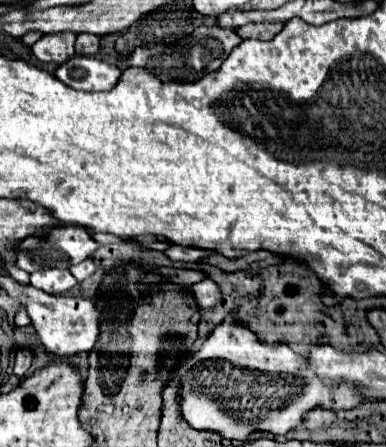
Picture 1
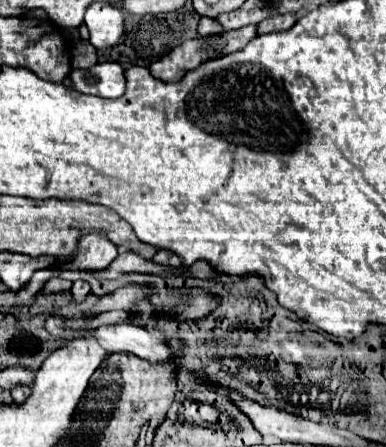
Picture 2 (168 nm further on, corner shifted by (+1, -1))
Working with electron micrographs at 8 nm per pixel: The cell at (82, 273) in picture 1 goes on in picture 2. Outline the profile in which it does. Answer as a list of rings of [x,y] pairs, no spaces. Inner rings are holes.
[[[80,280],[74,282],[72,288],[70,288],[72,302],[84,302],[86,296],[88,296],[88,292],[90,292],[90,286],[88,286],[88,284],[84,284],[84,282],[80,282]]]

